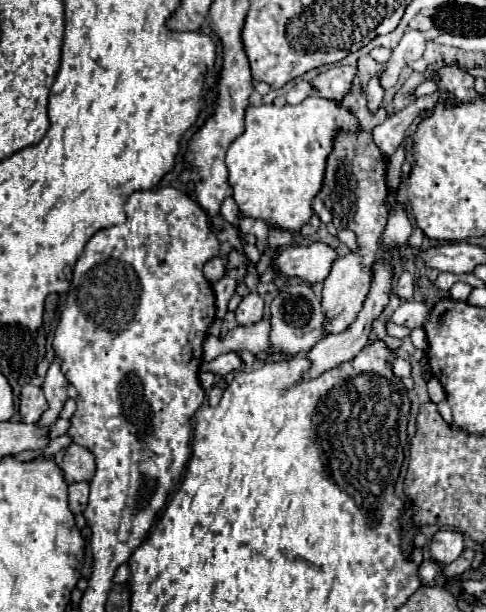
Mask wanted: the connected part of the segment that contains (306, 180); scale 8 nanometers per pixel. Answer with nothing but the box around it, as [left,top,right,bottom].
[225,97,357,231]

